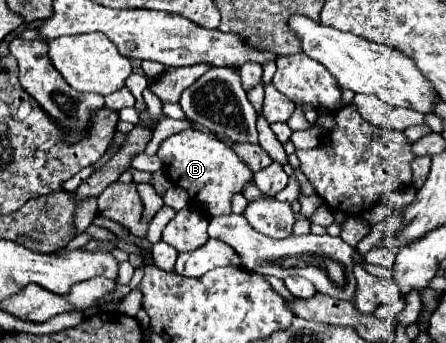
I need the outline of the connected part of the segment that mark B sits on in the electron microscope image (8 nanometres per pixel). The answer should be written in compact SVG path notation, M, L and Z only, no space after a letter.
M188 128L186 134L172 134L160 144L158 156L164 162L164 172L174 186L180 186L188 192L192 204L200 206L200 210L208 216L224 216L230 214L232 196L242 192L244 186L252 180L252 172L246 162L234 154L232 146L220 142L208 132Z

